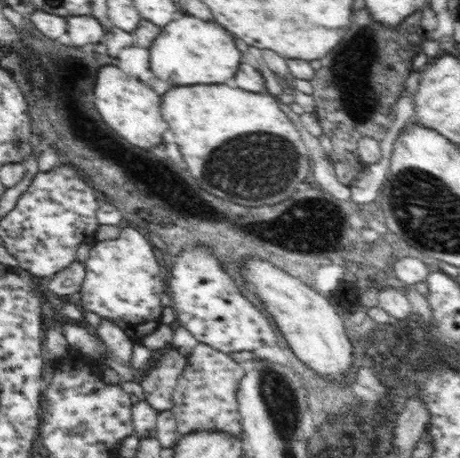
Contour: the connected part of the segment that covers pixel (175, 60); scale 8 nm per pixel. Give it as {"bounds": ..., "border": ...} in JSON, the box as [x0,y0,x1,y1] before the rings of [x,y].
{"bounds":[150,16,242,86],"border":[[[182,16],[173,20],[152,41],[150,46],[150,70],[156,78],[170,86],[190,84],[224,84],[238,72],[242,52],[236,48],[230,32],[216,22],[202,20],[196,16]]]}

